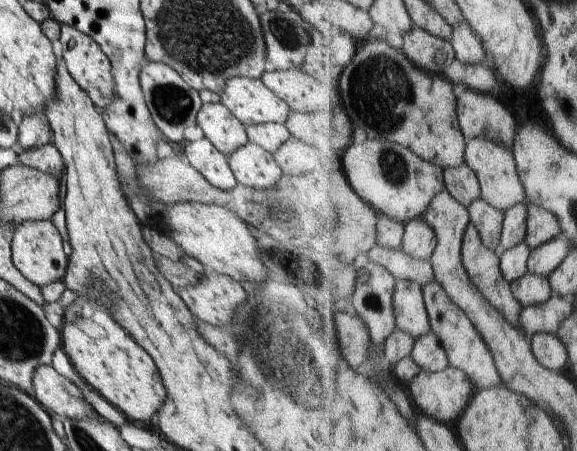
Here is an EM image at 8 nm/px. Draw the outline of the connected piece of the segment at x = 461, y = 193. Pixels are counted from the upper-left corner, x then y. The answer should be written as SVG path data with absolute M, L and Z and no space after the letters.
M465 163L461 168L446 171L448 189L466 207L471 208L478 200L484 198L484 186L475 169Z

